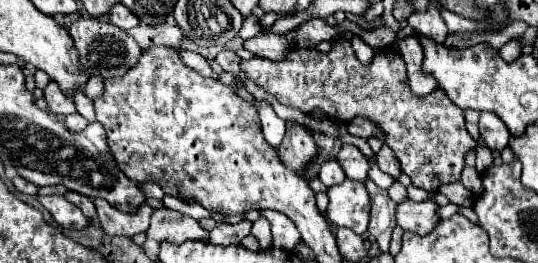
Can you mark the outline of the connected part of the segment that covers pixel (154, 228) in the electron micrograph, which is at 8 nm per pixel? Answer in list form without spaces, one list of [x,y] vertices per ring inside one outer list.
[[[162,207],[156,209],[151,217],[151,226],[147,230],[147,236],[161,242],[161,240],[171,240],[175,244],[187,242],[187,240],[207,240],[209,232],[201,228],[199,220],[185,216],[181,212],[169,210]]]

